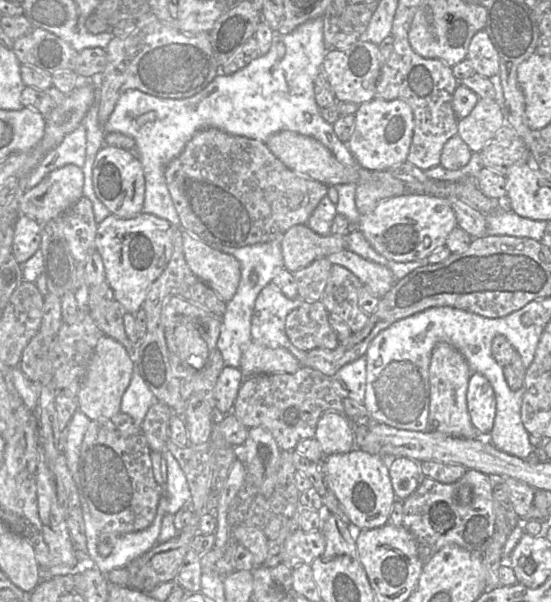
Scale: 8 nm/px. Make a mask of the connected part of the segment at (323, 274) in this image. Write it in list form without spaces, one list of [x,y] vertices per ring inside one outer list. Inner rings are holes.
[[[323,257],[303,269],[292,272],[297,283],[298,297],[304,301],[320,300],[332,265],[326,257]]]

